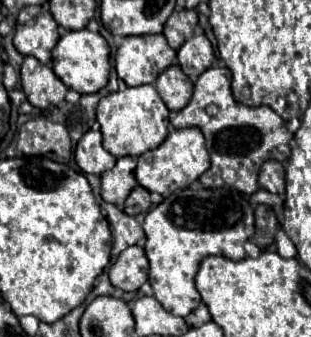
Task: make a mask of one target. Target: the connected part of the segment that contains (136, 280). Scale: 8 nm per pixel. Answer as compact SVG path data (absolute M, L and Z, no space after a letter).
M134 245L122 251L108 271L114 287L122 291L138 291L148 281L148 259L142 247Z

